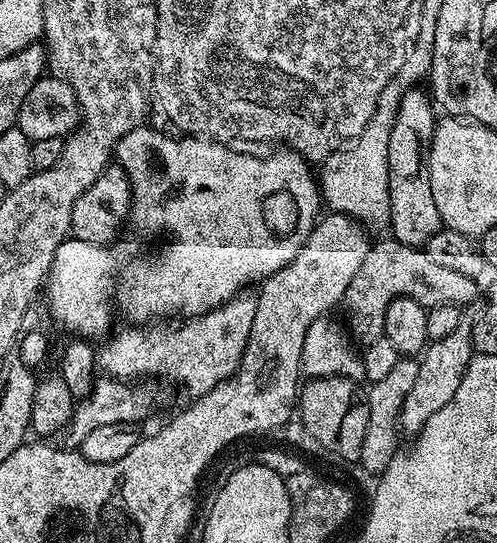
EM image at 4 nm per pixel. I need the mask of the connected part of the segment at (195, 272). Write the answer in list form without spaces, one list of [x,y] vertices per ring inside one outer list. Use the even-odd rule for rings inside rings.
[[[140,127],[129,131],[117,144],[113,154],[114,160],[127,173],[127,178],[131,184],[131,211],[129,214],[130,224],[135,224],[139,229],[148,229],[151,233],[164,233],[167,242],[159,249],[159,254],[151,253],[148,257],[135,257],[132,261],[127,261],[123,266],[119,266],[119,253],[115,247],[107,245],[94,245],[84,241],[68,239],[57,247],[53,255],[51,272],[45,279],[45,294],[47,293],[47,309],[51,312],[51,317],[63,329],[68,329],[71,335],[79,339],[102,338],[107,328],[111,325],[111,308],[116,305],[131,323],[155,323],[160,319],[186,319],[188,317],[200,317],[203,313],[213,311],[221,307],[225,302],[233,300],[244,292],[246,285],[254,286],[261,283],[269,275],[281,271],[297,254],[309,239],[313,231],[315,222],[321,216],[321,196],[320,182],[316,174],[311,174],[312,166],[304,161],[300,153],[296,153],[286,147],[280,148],[280,153],[271,153],[268,157],[258,157],[255,153],[234,153],[230,144],[222,141],[213,141],[205,137],[194,135],[179,135],[170,137],[167,133],[158,133],[155,129]]]

